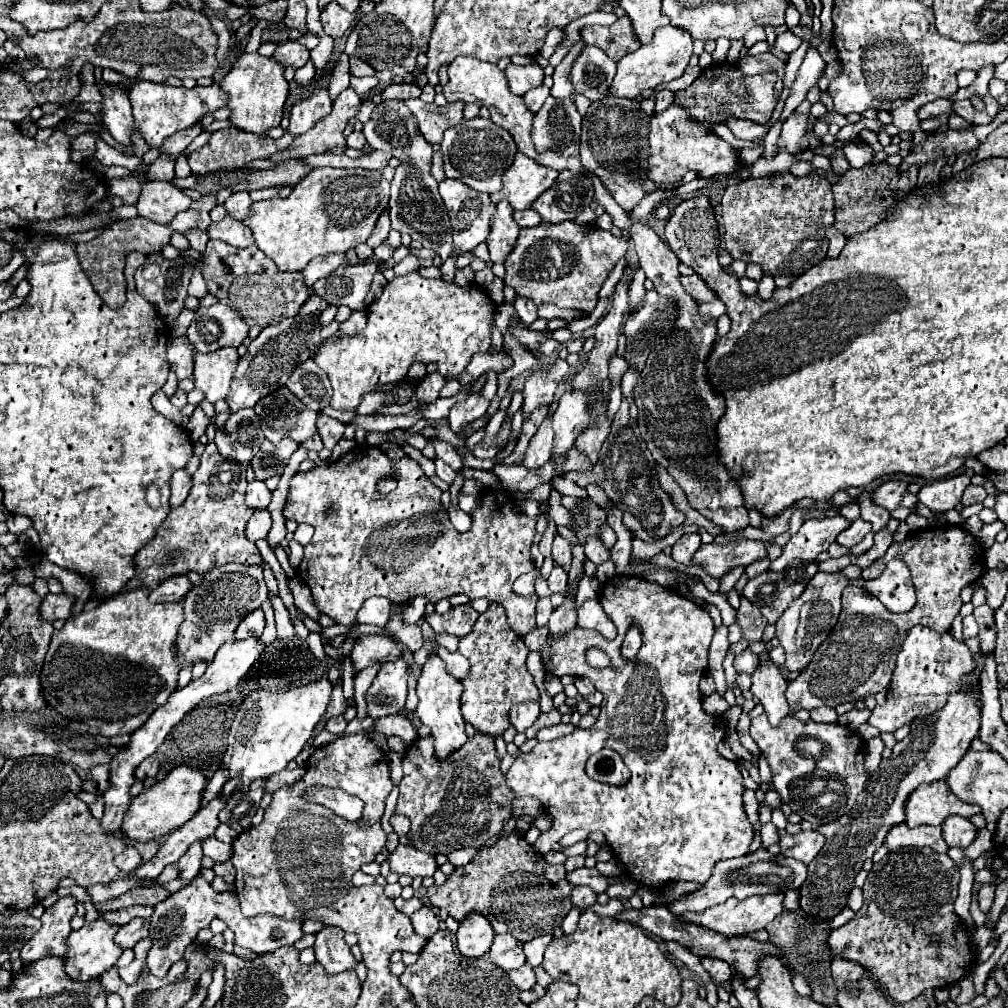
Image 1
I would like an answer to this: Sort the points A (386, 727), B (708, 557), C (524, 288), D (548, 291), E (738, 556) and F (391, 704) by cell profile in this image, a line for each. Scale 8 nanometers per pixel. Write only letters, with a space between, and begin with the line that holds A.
A
B E
C D
F

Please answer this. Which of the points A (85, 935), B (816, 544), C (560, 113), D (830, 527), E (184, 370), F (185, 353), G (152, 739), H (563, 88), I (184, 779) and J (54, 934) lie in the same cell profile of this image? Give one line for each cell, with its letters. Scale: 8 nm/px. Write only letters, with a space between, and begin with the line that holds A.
A
B D
C
E F
G
H
I
J

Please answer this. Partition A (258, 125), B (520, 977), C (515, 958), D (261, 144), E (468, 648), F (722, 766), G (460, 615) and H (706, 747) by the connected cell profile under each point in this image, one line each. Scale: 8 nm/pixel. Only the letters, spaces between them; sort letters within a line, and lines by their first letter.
A
B
C
D
E
F H
G

